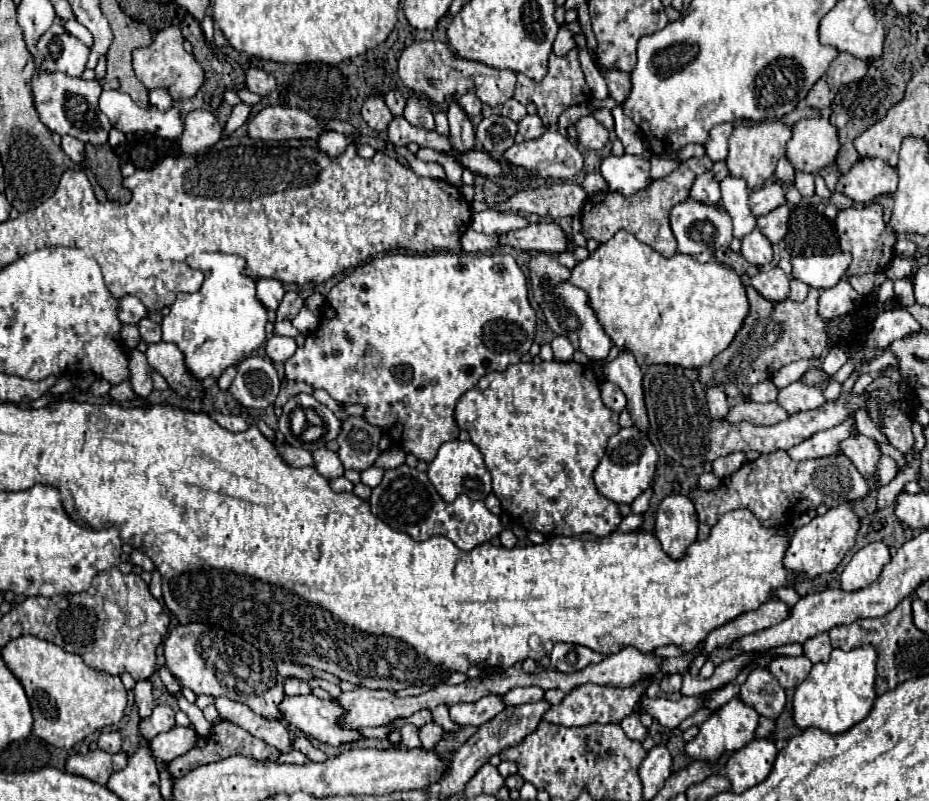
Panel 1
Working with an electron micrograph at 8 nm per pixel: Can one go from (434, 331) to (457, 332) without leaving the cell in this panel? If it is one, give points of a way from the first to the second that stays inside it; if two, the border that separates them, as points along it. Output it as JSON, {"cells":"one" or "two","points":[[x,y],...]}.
{"cells":"one","points":[[446,333]]}

